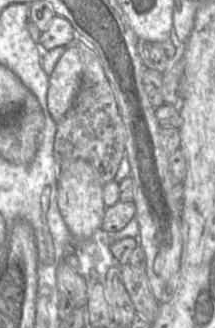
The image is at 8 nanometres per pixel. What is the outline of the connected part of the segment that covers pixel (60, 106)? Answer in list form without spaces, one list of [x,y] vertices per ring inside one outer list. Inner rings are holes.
[[[77,46],[68,47],[49,76],[48,109],[58,123],[71,108],[80,87],[82,59]]]

